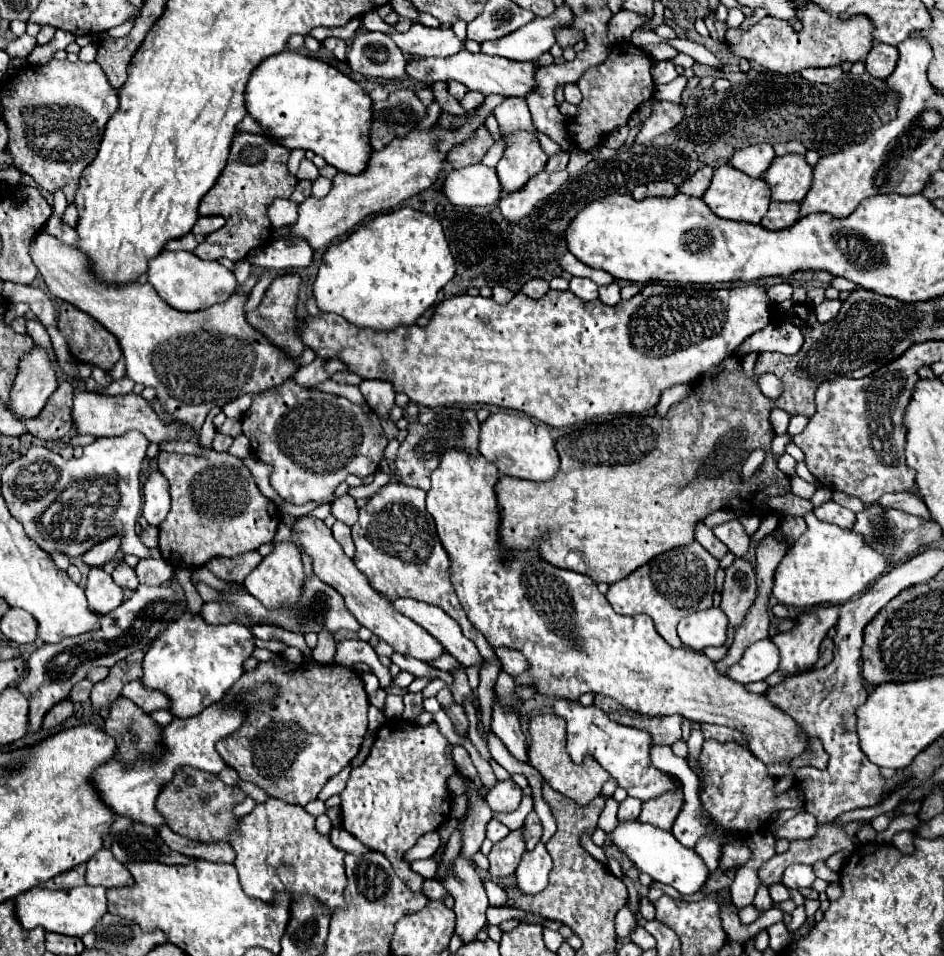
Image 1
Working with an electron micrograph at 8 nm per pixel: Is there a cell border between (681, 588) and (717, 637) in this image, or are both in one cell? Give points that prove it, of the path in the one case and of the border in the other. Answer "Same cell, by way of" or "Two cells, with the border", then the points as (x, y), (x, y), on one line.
Two cells, with the border (684, 647), (682, 640), (679, 638), (677, 632), (678, 623), (683, 618), (690, 616), (693, 612), (696, 612), (697, 610), (704, 610), (713, 607)

